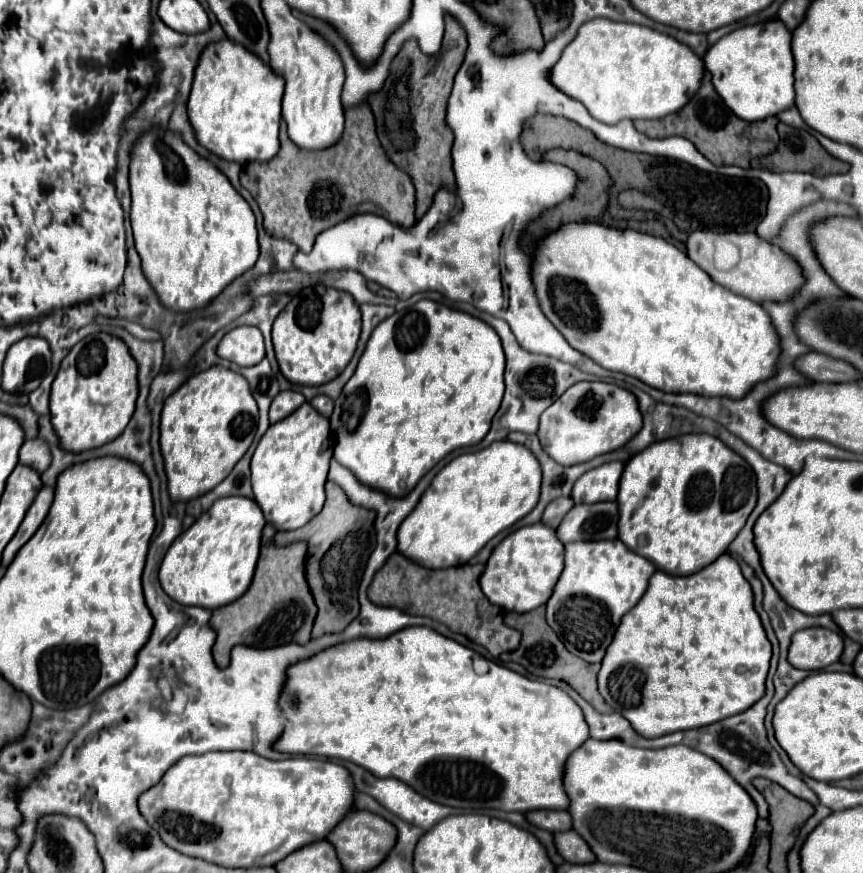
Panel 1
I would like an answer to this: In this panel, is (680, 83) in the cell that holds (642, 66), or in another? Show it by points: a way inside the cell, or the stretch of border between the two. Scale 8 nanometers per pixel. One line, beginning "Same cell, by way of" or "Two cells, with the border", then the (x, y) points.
Same cell, by way of (657, 83)

